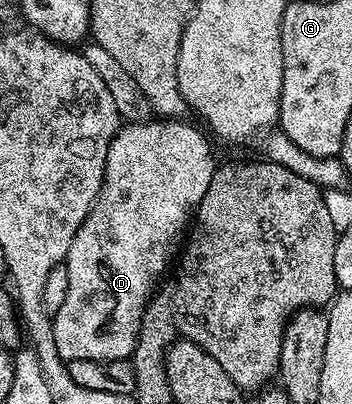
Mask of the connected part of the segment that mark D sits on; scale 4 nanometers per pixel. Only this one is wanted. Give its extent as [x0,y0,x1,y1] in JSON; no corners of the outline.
[51,117,218,363]

